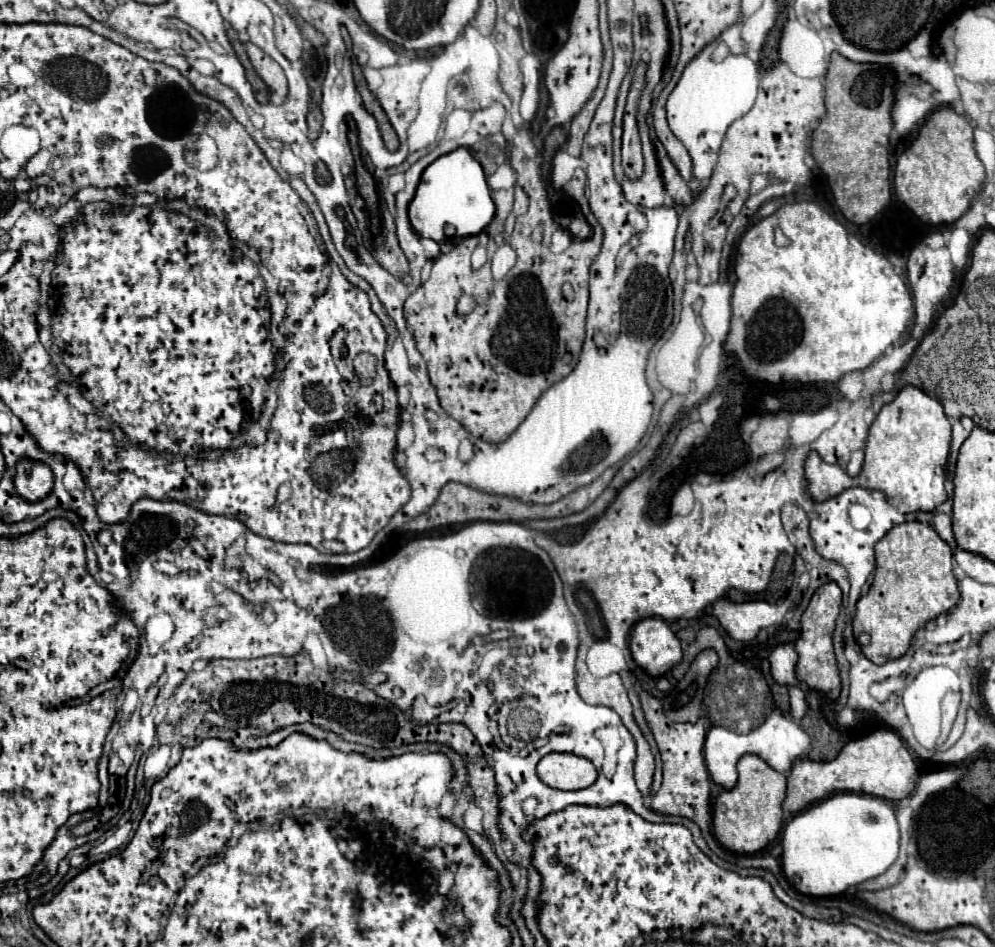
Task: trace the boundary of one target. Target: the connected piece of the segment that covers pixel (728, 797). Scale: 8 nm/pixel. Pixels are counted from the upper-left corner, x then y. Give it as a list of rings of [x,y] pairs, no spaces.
[[[743,755],[737,763],[739,781],[735,789],[723,791],[713,805],[713,831],[717,841],[735,853],[757,853],[765,849],[779,833],[783,825],[781,803],[785,799],[787,777],[769,767],[757,755]]]

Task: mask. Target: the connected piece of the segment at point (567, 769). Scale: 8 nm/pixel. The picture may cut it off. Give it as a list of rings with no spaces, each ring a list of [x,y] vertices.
[[[549,753],[537,763],[537,775],[549,787],[577,791],[593,785],[599,773],[589,759],[573,753]]]

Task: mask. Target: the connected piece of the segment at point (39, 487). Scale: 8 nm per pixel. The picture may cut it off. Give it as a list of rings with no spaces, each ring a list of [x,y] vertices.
[[[19,461],[13,483],[21,499],[29,503],[37,503],[51,493],[55,481],[47,465],[35,463],[35,461]]]

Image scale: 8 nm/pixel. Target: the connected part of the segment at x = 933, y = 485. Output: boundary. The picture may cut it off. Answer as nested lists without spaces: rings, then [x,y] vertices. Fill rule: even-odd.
[[[907,385],[899,395],[881,409],[875,417],[865,447],[865,463],[857,477],[843,473],[839,465],[821,461],[817,453],[811,453],[805,463],[805,475],[809,481],[809,493],[815,501],[823,501],[839,495],[849,487],[879,489],[901,511],[935,511],[945,499],[945,463],[951,447],[951,423],[943,411],[943,405],[921,389]]]

